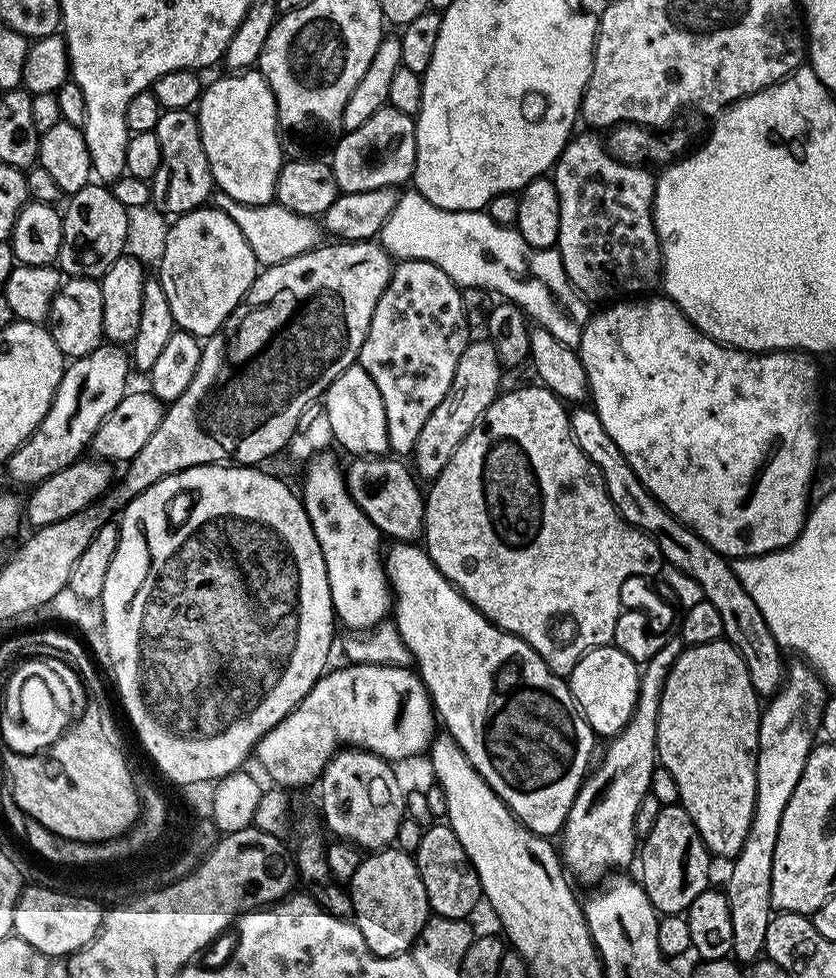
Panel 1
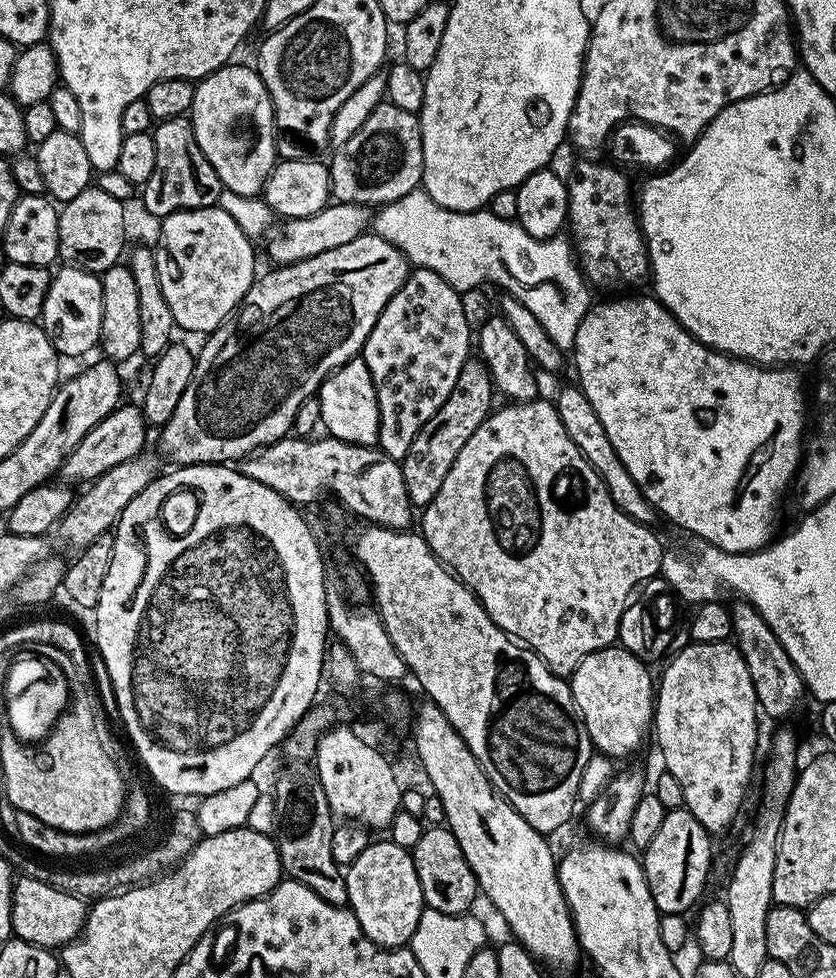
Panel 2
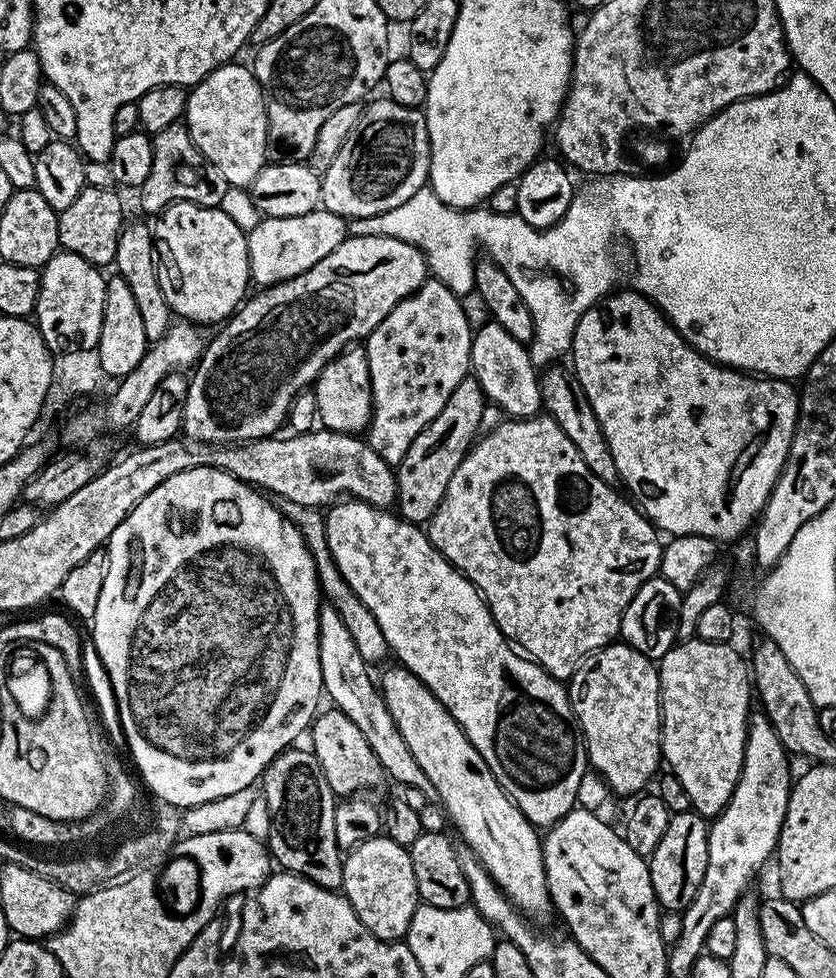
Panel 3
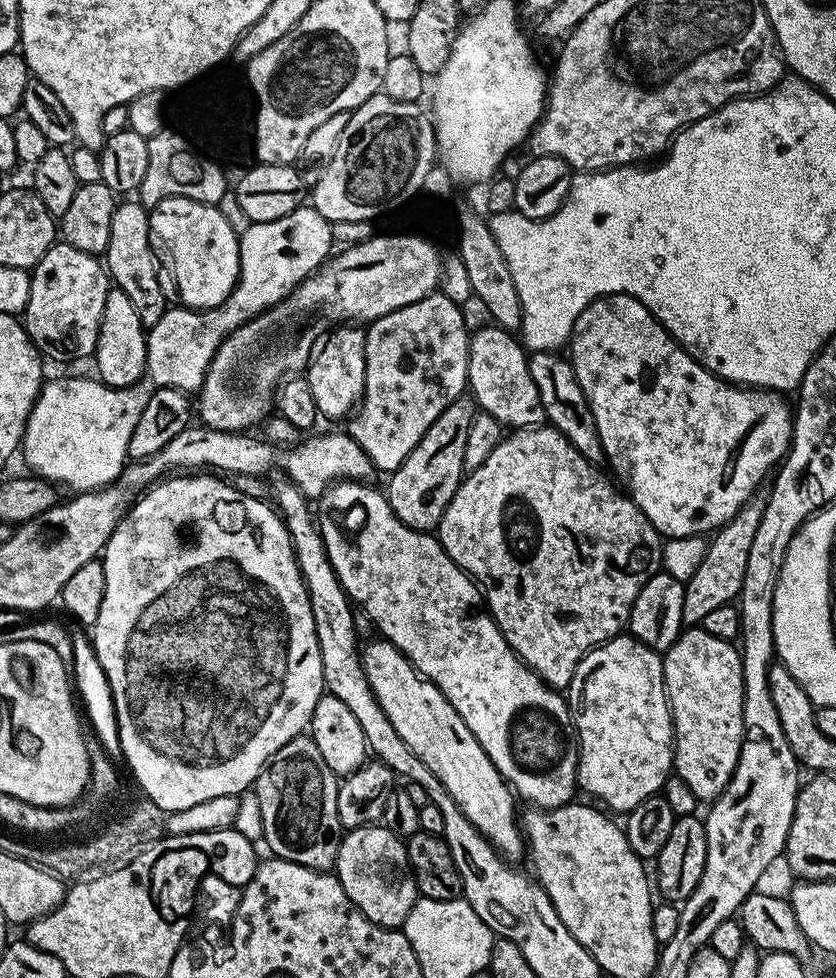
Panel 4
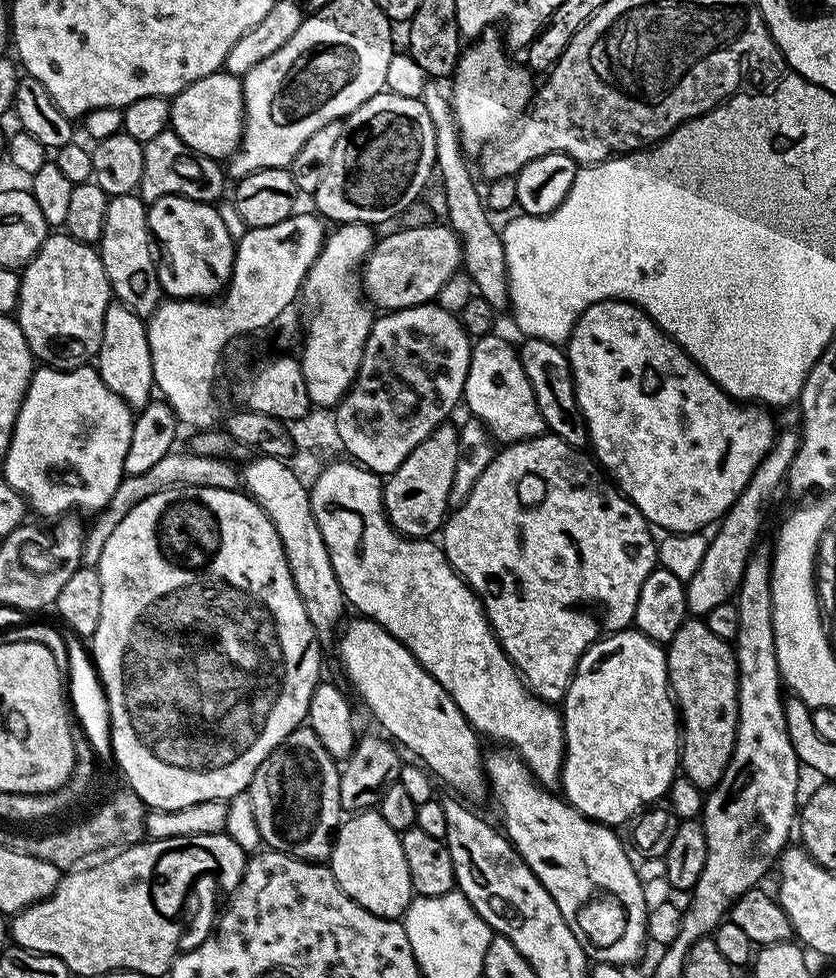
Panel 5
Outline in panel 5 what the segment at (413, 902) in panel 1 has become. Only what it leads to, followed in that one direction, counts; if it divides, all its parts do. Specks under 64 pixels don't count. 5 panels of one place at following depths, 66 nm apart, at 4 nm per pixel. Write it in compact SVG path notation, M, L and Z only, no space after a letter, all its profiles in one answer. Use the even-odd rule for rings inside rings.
M369 810L349 815L341 823L332 845L330 867L338 886L370 914L387 920L400 920L414 899L410 866L402 854L401 833L386 826L379 811Z

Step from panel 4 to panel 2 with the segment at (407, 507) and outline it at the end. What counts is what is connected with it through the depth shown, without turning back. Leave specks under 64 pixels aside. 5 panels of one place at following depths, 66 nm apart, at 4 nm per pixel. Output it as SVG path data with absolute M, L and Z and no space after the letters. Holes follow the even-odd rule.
M469 358L462 366L462 374L458 374L458 382L454 382L454 390L450 390L450 398L446 398L438 414L434 414L434 418L430 418L430 422L418 430L414 442L410 442L410 450L400 464L402 478L406 478L406 494L413 509L422 510L434 502L434 494L438 494L446 474L450 474L450 466L454 466L458 450L466 446L470 434L474 434L474 430L478 430L489 412L493 411L492 396L494 389L488 367L479 358Z

